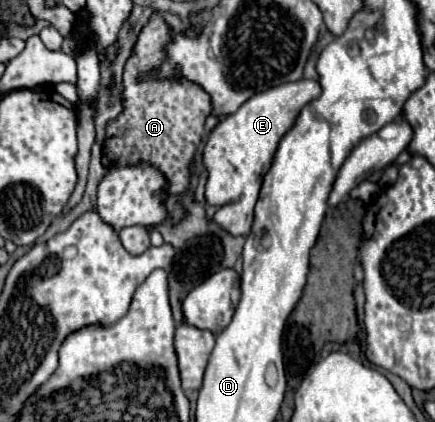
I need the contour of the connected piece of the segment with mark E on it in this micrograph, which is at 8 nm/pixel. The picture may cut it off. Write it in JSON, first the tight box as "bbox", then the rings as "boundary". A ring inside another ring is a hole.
{"bbox":[203,79,321,235],"boundary":[[[299,79],[295,83],[277,85],[263,93],[257,93],[245,101],[237,113],[227,115],[209,135],[203,149],[203,165],[209,171],[205,199],[209,205],[223,205],[213,221],[223,225],[231,235],[247,235],[255,219],[255,205],[259,199],[259,187],[263,177],[271,169],[279,141],[295,125],[295,117],[303,105],[319,97],[321,85],[315,79]],[[241,201],[241,203],[231,203]],[[231,203],[231,205],[227,205]]]}

